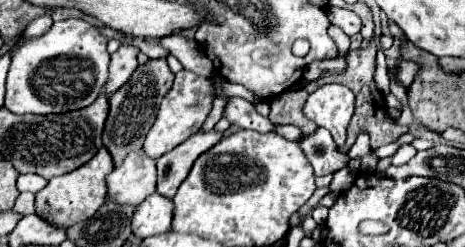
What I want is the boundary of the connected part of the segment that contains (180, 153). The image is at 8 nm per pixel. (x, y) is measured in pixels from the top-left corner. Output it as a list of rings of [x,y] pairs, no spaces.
[[[210,130],[210,132],[196,132],[186,142],[182,142],[174,150],[170,150],[162,158],[158,158],[156,160],[156,166],[158,166],[158,186],[156,186],[156,192],[160,196],[172,200],[176,190],[178,190],[178,186],[188,176],[190,166],[194,164],[194,160],[202,152],[206,152],[208,148],[218,144],[220,138],[222,138],[222,134],[214,132],[214,130]]]

